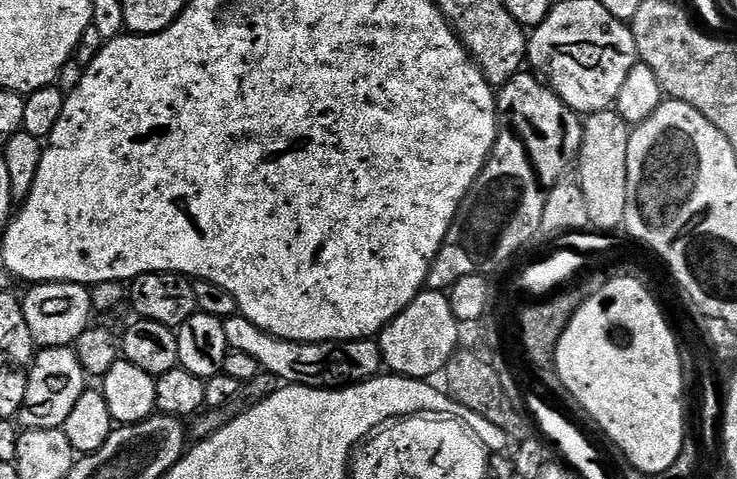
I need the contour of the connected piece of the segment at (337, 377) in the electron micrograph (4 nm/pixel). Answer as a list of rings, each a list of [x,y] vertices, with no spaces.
[[[239,314],[224,321],[226,342],[229,349],[242,354],[251,354],[261,369],[274,374],[285,385],[298,388],[346,388],[350,384],[361,384],[381,375],[385,371],[379,339],[331,340],[330,342],[294,342],[280,340],[274,334],[254,326]]]

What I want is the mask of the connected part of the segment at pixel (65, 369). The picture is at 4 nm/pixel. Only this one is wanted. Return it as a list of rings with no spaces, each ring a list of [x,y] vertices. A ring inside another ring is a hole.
[[[75,347],[40,348],[27,373],[26,402],[22,402],[22,410],[18,417],[19,427],[38,430],[63,428],[66,418],[70,418],[74,410],[74,402],[78,402],[78,398],[82,398],[86,391],[86,373]]]

